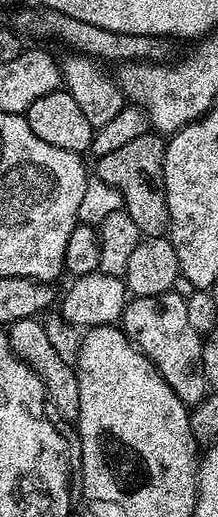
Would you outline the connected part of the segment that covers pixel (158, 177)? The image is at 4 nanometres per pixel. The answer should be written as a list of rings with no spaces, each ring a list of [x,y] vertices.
[[[149,132],[129,140],[123,148],[96,158],[94,162],[95,177],[110,184],[110,188],[118,188],[124,201],[125,212],[130,216],[130,220],[134,220],[134,224],[138,224],[140,233],[145,238],[163,238],[170,230],[164,179],[165,145],[165,139],[159,133]]]

